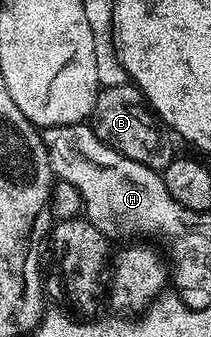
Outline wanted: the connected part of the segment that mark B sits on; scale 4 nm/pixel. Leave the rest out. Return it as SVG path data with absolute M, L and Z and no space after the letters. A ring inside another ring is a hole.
M131 82L100 88L90 117L90 127L103 144L118 150L118 154L126 158L134 158L134 162L142 162L142 166L155 172L163 173L164 168L170 166L174 159L172 144L164 137L165 129L161 121L148 107L139 88Z

